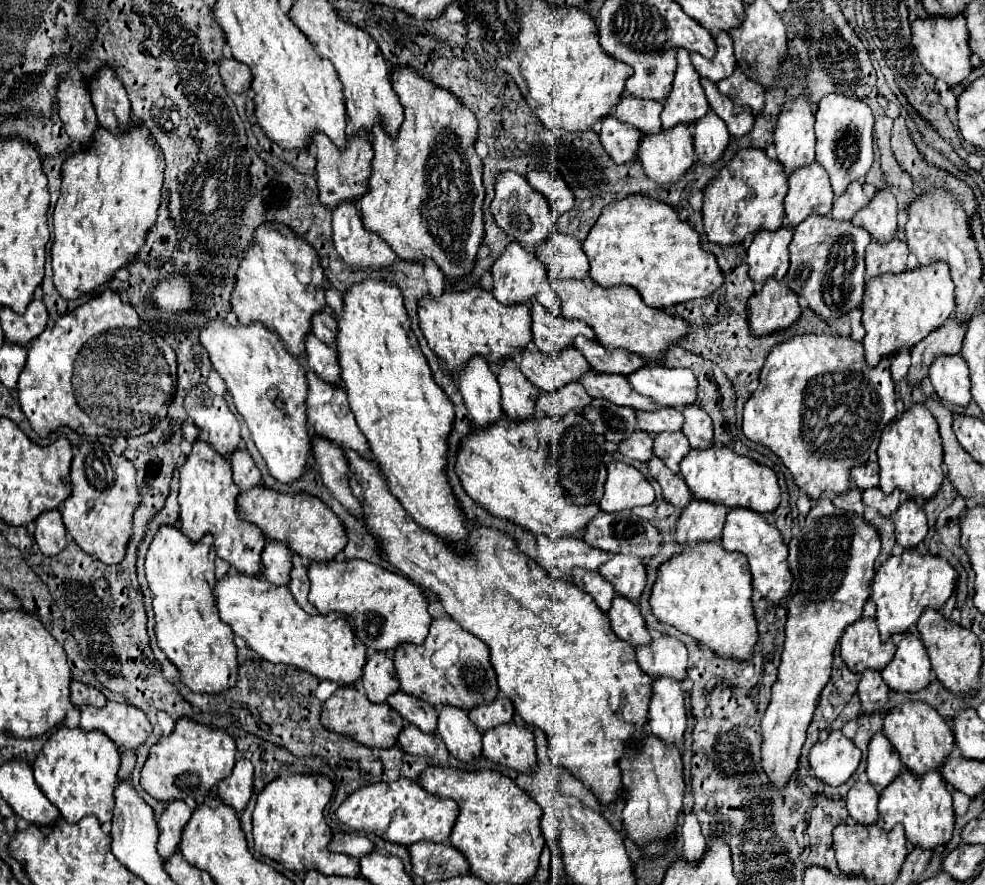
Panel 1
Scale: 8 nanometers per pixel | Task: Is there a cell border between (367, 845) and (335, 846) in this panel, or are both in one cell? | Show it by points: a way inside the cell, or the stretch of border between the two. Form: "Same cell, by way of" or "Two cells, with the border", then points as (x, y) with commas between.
Same cell, by way of (351, 845)

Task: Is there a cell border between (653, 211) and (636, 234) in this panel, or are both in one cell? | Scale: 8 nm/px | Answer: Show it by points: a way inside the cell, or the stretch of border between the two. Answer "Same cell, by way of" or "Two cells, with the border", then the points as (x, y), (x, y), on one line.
Same cell, by way of (640, 222)

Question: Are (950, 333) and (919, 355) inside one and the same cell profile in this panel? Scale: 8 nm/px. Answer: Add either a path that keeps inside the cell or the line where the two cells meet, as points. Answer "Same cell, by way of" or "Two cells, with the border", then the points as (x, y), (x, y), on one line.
Same cell, by way of (951, 338), (924, 344), (920, 349)

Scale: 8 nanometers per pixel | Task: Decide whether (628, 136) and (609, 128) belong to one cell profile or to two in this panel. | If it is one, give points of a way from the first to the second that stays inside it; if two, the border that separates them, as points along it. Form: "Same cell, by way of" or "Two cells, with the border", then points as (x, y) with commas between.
Same cell, by way of (622, 130)

